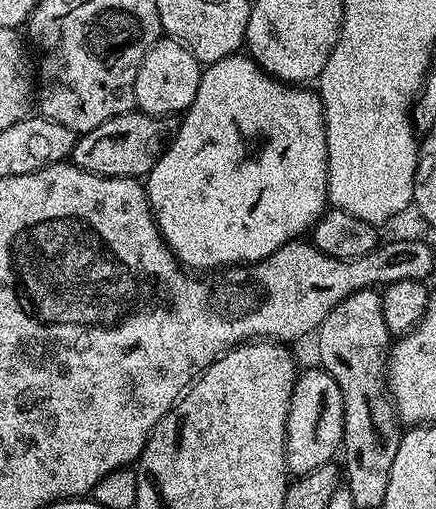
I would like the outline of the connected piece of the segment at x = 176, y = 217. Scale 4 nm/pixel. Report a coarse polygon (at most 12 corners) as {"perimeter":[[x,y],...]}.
{"perimeter":[[248,54],[202,71],[144,177],[189,270],[327,211],[320,95]]}

